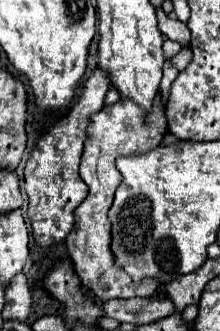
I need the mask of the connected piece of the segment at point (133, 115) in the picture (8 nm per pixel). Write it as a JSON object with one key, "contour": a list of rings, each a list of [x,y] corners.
{"contour":[[[160,90],[156,94],[156,104],[152,104],[152,116],[148,116],[148,120],[144,120],[144,112],[140,112],[140,108],[132,104],[132,100],[118,100],[90,116],[88,140],[86,140],[86,148],[84,148],[82,164],[80,164],[80,176],[88,184],[90,190],[88,190],[86,200],[74,212],[76,222],[70,234],[66,236],[66,248],[68,248],[68,254],[74,262],[74,268],[82,284],[90,292],[94,292],[94,296],[100,298],[102,302],[108,302],[112,298],[132,298],[132,296],[150,298],[160,290],[158,280],[134,282],[124,272],[124,268],[116,264],[112,250],[110,250],[112,224],[108,220],[108,210],[112,206],[114,192],[120,184],[120,172],[116,170],[114,160],[124,154],[140,154],[140,152],[154,150],[162,142],[166,132],[168,130],[166,130],[166,116],[162,108]]]}

